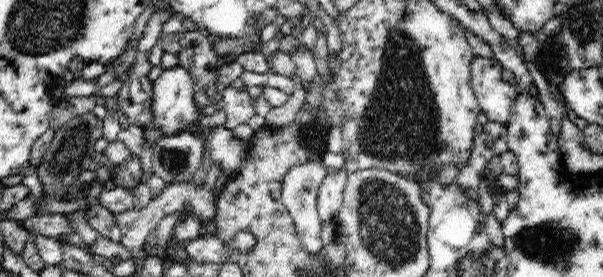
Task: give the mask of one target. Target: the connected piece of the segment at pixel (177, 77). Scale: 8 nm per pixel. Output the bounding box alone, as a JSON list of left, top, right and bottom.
[147,64,210,133]

